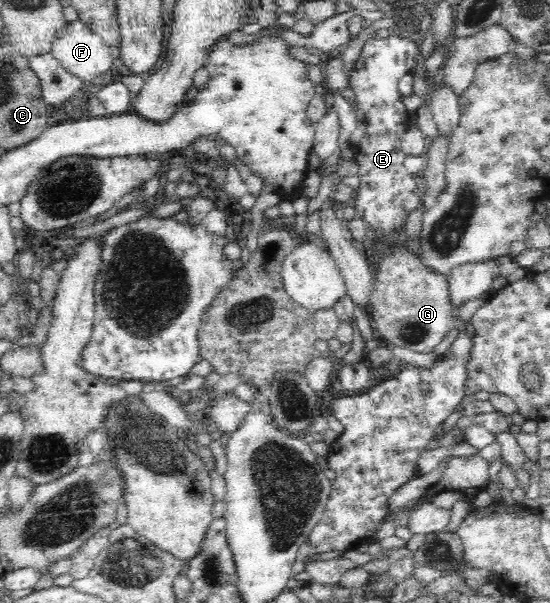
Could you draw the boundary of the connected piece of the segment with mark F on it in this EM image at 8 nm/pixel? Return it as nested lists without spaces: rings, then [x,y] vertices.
[[[80,19],[67,22],[56,41],[52,44],[50,52],[68,73],[78,76],[87,84],[92,83],[92,79],[96,79],[98,75],[109,73],[112,61],[114,61],[114,57],[112,57],[105,41],[98,34],[92,32],[92,28]]]

